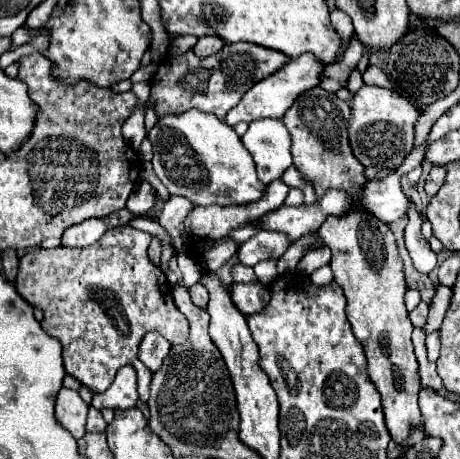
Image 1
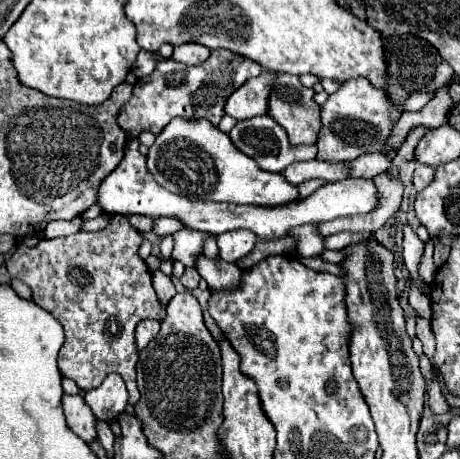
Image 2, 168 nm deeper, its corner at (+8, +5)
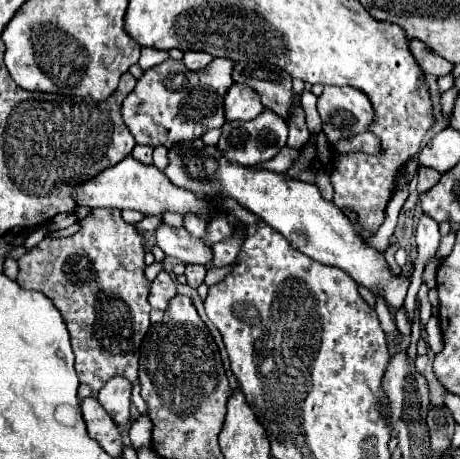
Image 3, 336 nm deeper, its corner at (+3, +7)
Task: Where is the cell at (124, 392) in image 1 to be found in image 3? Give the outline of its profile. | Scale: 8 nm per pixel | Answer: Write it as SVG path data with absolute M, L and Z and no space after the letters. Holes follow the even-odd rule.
M121 376L111 378L97 394L101 406L117 424L129 422L129 404L131 404L129 396L131 396L131 384Z

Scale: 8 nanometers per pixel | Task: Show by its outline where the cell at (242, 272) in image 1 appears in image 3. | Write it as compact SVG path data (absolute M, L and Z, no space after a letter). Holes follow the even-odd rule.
M185 214L183 216L183 226L187 228L187 232L191 232L191 236L195 238L203 238L205 236L205 220L201 220L195 214Z

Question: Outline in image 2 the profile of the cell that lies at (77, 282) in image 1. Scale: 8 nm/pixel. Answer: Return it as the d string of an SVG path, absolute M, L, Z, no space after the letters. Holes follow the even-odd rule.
M114 216L108 228L98 232L78 232L66 238L44 238L38 246L18 246L16 252L6 260L8 274L12 278L22 280L32 290L32 300L50 312L64 328L66 340L58 354L58 368L62 376L74 380L82 390L92 390L102 384L102 380L110 372L118 372L126 388L130 392L130 404L140 400L140 392L136 388L136 362L138 352L134 344L134 328L140 320L152 318L162 322L166 316L166 308L160 304L154 288L152 288L152 272L146 262L138 256L138 248L142 242L142 234L130 226L126 216Z

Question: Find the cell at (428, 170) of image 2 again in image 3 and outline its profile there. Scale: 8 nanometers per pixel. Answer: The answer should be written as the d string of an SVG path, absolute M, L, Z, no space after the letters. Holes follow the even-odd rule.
M421 166L421 168L419 168L419 184L417 184L417 190L419 190L419 192L427 192L429 188L433 188L433 186L437 184L439 178L441 178L441 174L439 174L437 170Z

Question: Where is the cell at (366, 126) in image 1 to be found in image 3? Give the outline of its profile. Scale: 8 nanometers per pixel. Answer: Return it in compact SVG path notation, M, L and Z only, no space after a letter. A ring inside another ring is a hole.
M325 86L323 94L317 98L317 112L323 120L323 132L331 144L365 132L367 124L373 122L371 108L369 98L361 90L349 86Z

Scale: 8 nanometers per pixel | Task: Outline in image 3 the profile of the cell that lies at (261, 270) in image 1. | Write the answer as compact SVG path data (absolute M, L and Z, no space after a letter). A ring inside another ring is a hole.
M127 156L125 160L121 160L119 164L99 172L97 176L75 184L71 188L73 200L77 204L77 208L87 206L87 208L119 208L119 210L139 210L145 216L163 216L165 210L177 212L177 214L185 214L185 212L193 212L197 216L201 216L201 210L209 210L209 214L205 216L205 220L213 218L213 204L209 198L205 196L195 196L193 192L185 192L183 188L177 188L175 184L171 184L171 180L159 172L155 166L147 166L137 162L133 156Z

